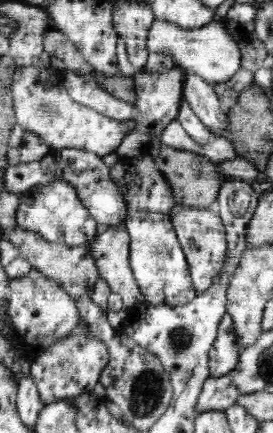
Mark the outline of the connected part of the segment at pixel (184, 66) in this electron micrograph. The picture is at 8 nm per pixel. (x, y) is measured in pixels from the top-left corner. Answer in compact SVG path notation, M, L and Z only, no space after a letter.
M154 19L144 33L144 50L168 57L181 71L201 74L209 83L229 79L239 67L240 55L223 25L211 21L199 29L186 30L175 23Z

